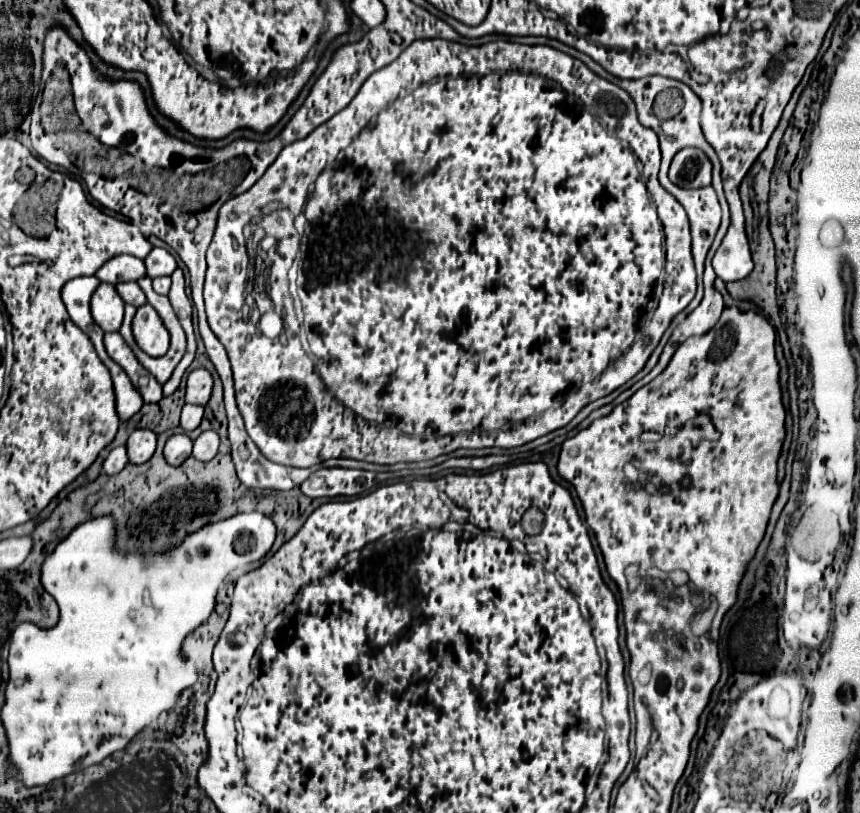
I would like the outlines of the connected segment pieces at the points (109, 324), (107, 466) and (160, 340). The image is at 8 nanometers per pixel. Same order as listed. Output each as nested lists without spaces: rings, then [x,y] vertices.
[[[102,283],[96,289],[96,293],[92,295],[92,317],[106,333],[120,329],[124,317],[124,301],[114,285]]]
[[[114,447],[110,451],[110,455],[104,461],[104,473],[108,475],[118,475],[124,467],[128,465],[128,455],[126,455],[126,447]]]
[[[150,303],[138,307],[132,331],[140,349],[150,357],[162,357],[170,347],[170,333]]]

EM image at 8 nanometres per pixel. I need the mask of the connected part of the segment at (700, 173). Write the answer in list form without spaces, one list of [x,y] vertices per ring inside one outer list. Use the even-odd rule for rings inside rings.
[[[684,147],[674,155],[668,177],[678,187],[706,187],[712,181],[712,163],[702,149]]]

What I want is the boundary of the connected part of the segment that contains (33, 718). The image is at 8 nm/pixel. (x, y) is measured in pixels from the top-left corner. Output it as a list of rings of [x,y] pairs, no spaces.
[[[240,513],[232,519],[208,525],[204,529],[200,529],[198,533],[188,535],[182,545],[172,547],[168,553],[162,555],[150,555],[150,557],[136,557],[134,553],[124,555],[122,551],[114,549],[116,543],[116,525],[112,517],[102,517],[102,519],[92,519],[88,523],[78,525],[68,539],[64,539],[56,551],[52,555],[46,557],[44,567],[42,567],[42,583],[44,589],[56,599],[58,607],[60,607],[60,621],[56,627],[52,627],[50,631],[42,631],[40,627],[36,627],[34,623],[22,623],[16,627],[16,631],[12,633],[10,639],[10,681],[6,687],[6,703],[4,703],[4,711],[2,711],[2,723],[6,727],[6,735],[8,735],[8,743],[10,743],[10,775],[18,781],[22,781],[26,787],[34,787],[34,785],[48,785],[54,779],[66,777],[70,773],[76,773],[80,769],[86,769],[90,765],[100,763],[102,759],[106,759],[108,755],[112,755],[114,751],[124,749],[130,739],[144,729],[156,715],[168,711],[174,707],[176,697],[180,695],[182,689],[192,687],[194,683],[198,683],[200,675],[198,671],[180,655],[180,643],[184,641],[184,637],[194,631],[202,621],[206,621],[214,609],[214,599],[216,593],[222,585],[222,579],[232,571],[238,569],[242,565],[250,565],[254,561],[260,561],[272,547],[276,537],[276,525],[272,523],[270,517],[262,515],[262,513]]]

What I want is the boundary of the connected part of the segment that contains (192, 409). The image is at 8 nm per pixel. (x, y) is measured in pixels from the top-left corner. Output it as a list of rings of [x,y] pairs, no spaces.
[[[184,405],[182,417],[180,417],[180,427],[182,427],[184,431],[194,431],[194,429],[200,425],[202,415],[204,415],[204,409],[202,409],[202,407]]]

